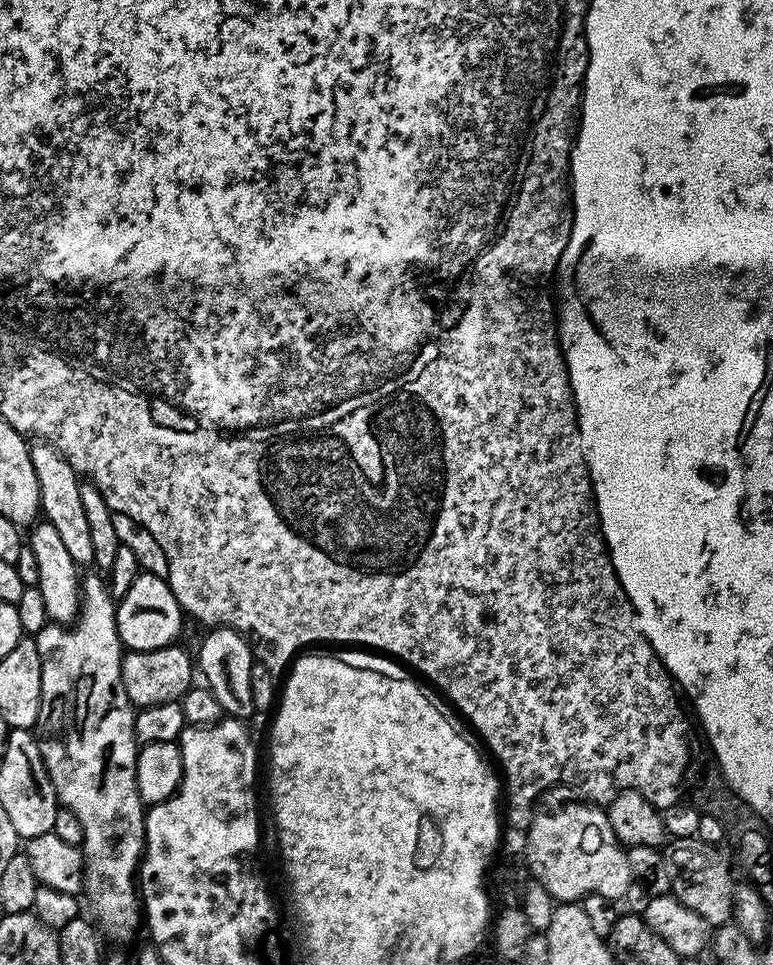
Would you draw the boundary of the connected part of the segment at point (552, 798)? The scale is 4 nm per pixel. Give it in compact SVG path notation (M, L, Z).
M557 786L548 789L539 797L527 825L529 828L526 863L531 875L544 884L546 890L550 890L553 900L557 902L580 902L585 896L605 896L614 902L619 901L634 883L634 873L625 845L621 844L614 834L607 811L591 799L579 800L575 791L577 792L577 789L572 786Z

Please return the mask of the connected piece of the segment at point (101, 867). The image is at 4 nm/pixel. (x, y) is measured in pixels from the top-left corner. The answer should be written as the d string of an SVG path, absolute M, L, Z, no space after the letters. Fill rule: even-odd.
M103 575L84 576L82 580L82 595L80 597L80 611L77 612L74 623L71 626L49 622L44 625L43 630L35 633L34 639L38 646L38 654L42 658L42 710L38 714L38 739L42 758L46 762L46 770L54 782L56 799L63 807L69 808L78 818L84 827L83 851L86 853L86 872L90 877L90 888L92 884L92 904L96 907L95 919L101 925L105 924L114 935L120 940L132 940L136 936L136 931L142 928L142 901L138 891L138 873L140 862L144 854L144 818L146 815L146 805L144 799L140 797L138 782L136 781L136 754L138 751L138 741L134 722L136 712L134 706L129 702L126 694L126 686L122 686L122 670L120 669L120 657L122 655L122 645L116 633L116 606L112 599L112 593Z

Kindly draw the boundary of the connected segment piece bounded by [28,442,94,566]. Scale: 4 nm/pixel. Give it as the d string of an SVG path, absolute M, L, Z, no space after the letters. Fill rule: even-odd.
M36 442L28 449L30 462L34 464L34 474L37 475L38 490L40 491L40 512L43 519L54 530L58 530L62 543L66 546L70 558L78 566L91 565L94 561L94 545L90 539L90 524L86 522L86 512L82 510L80 494L81 479L78 473L66 462L66 458L53 444Z

